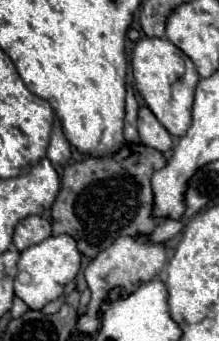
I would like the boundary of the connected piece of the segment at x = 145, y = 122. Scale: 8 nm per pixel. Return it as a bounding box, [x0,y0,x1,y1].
[139,108,173,152]

